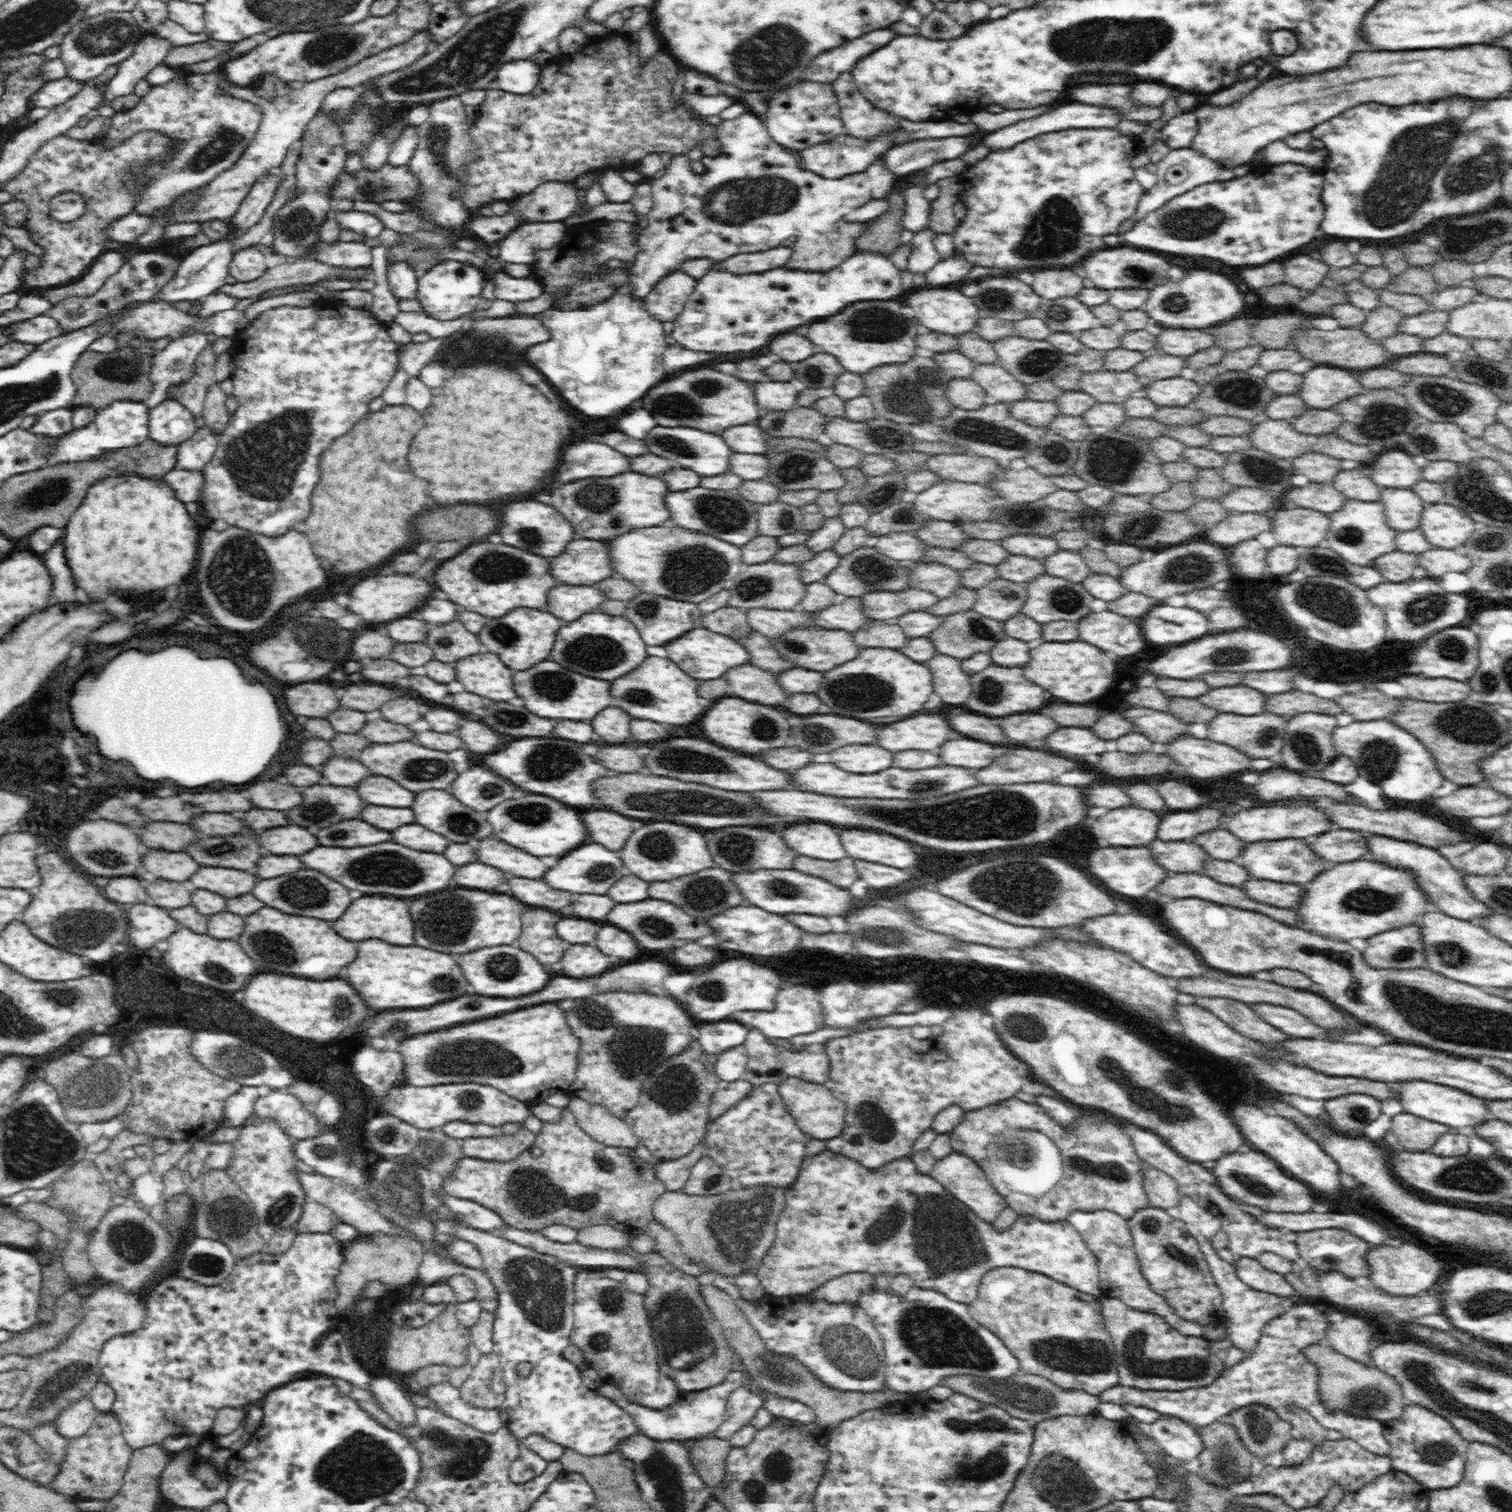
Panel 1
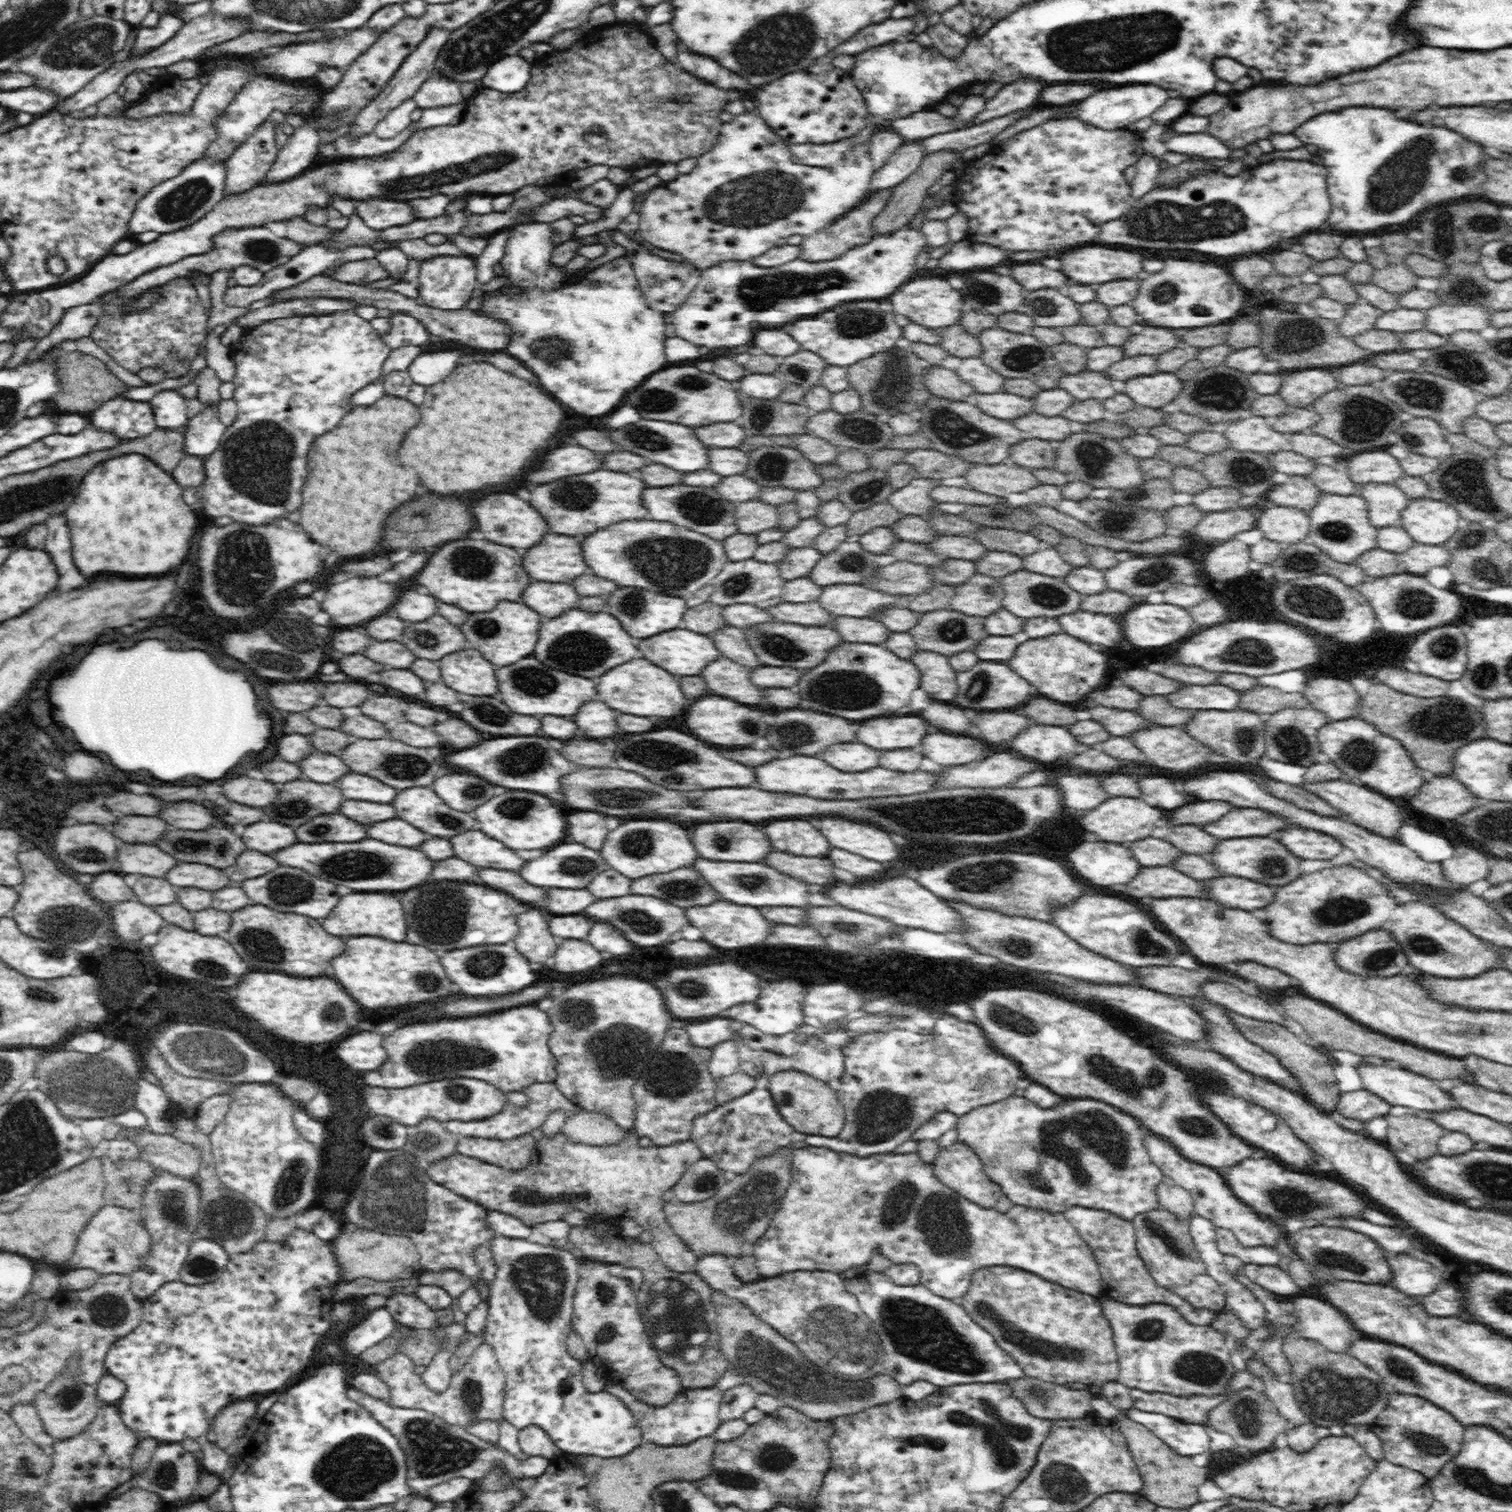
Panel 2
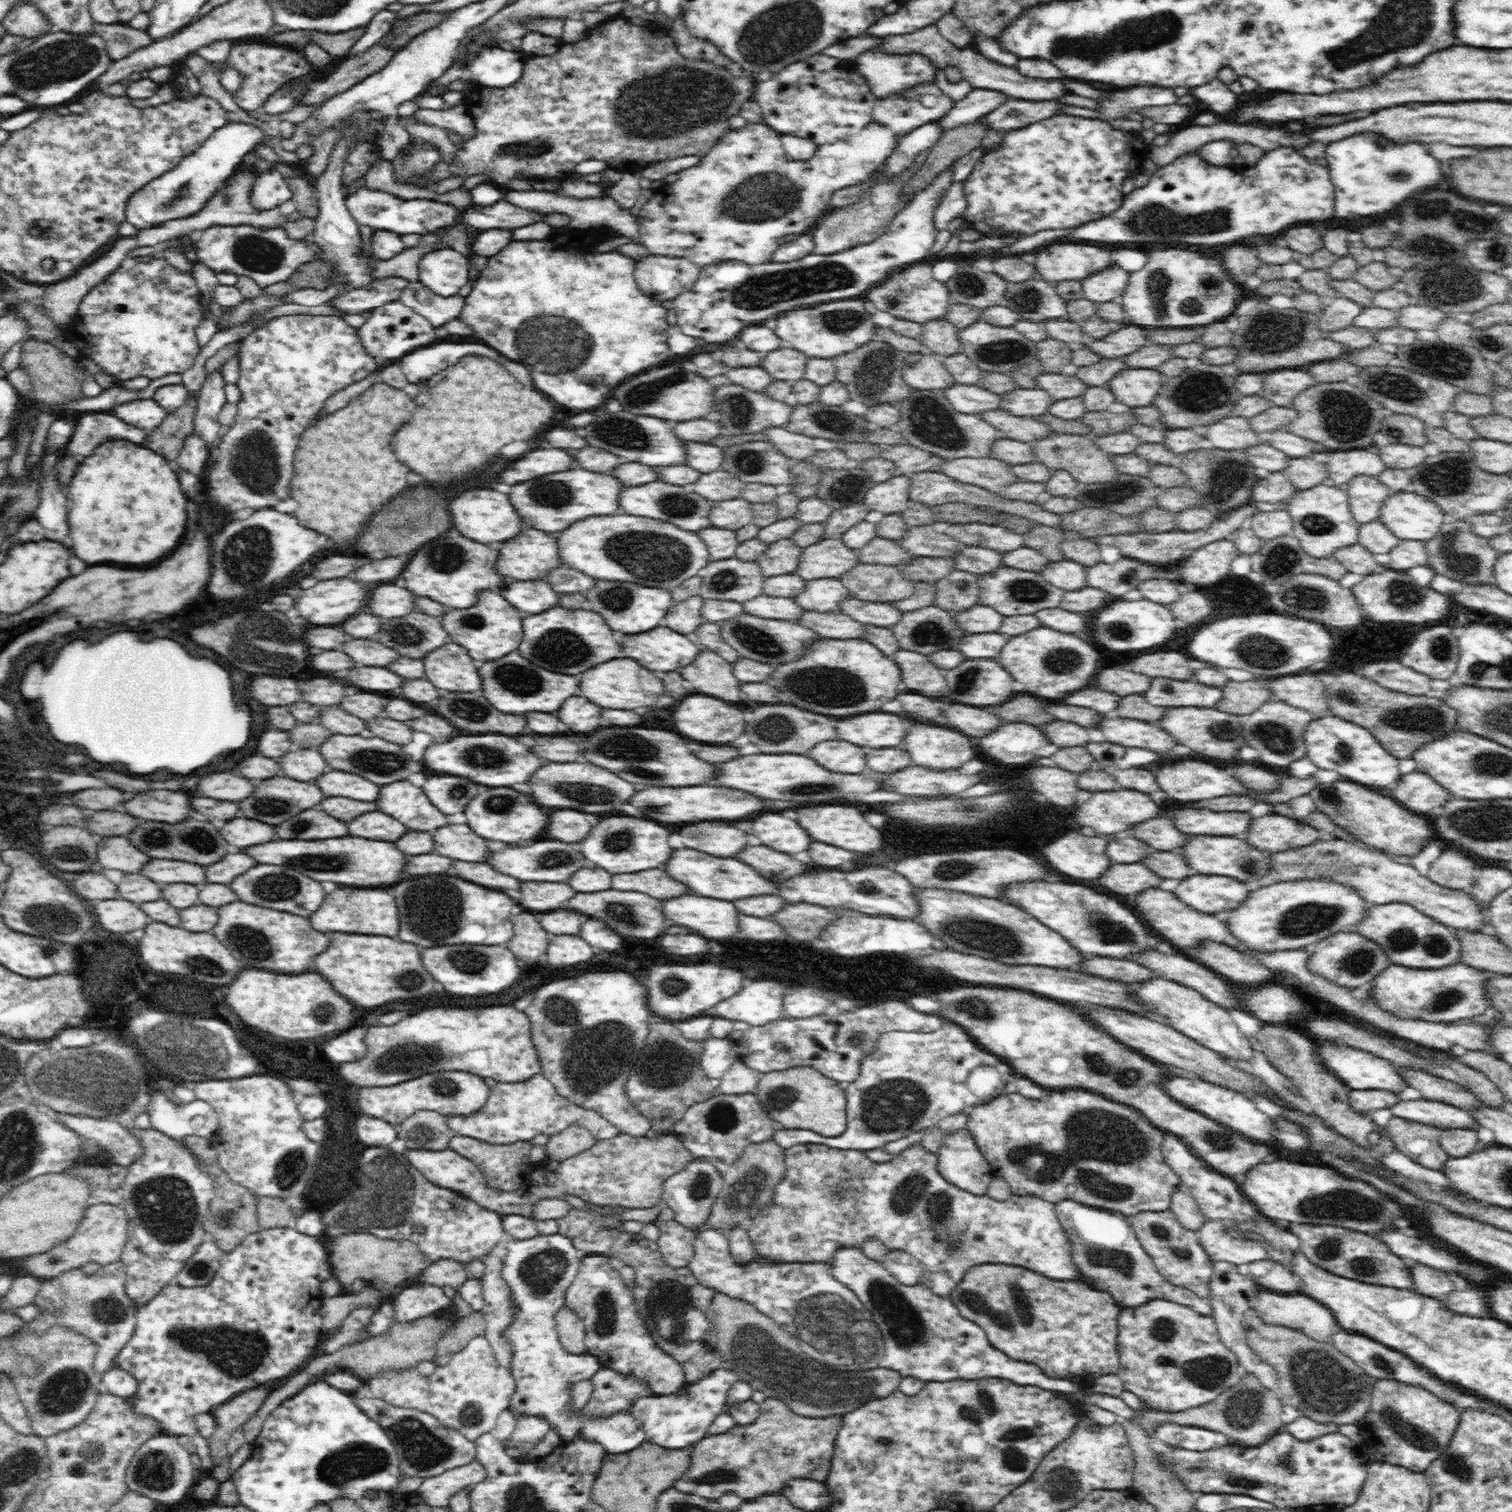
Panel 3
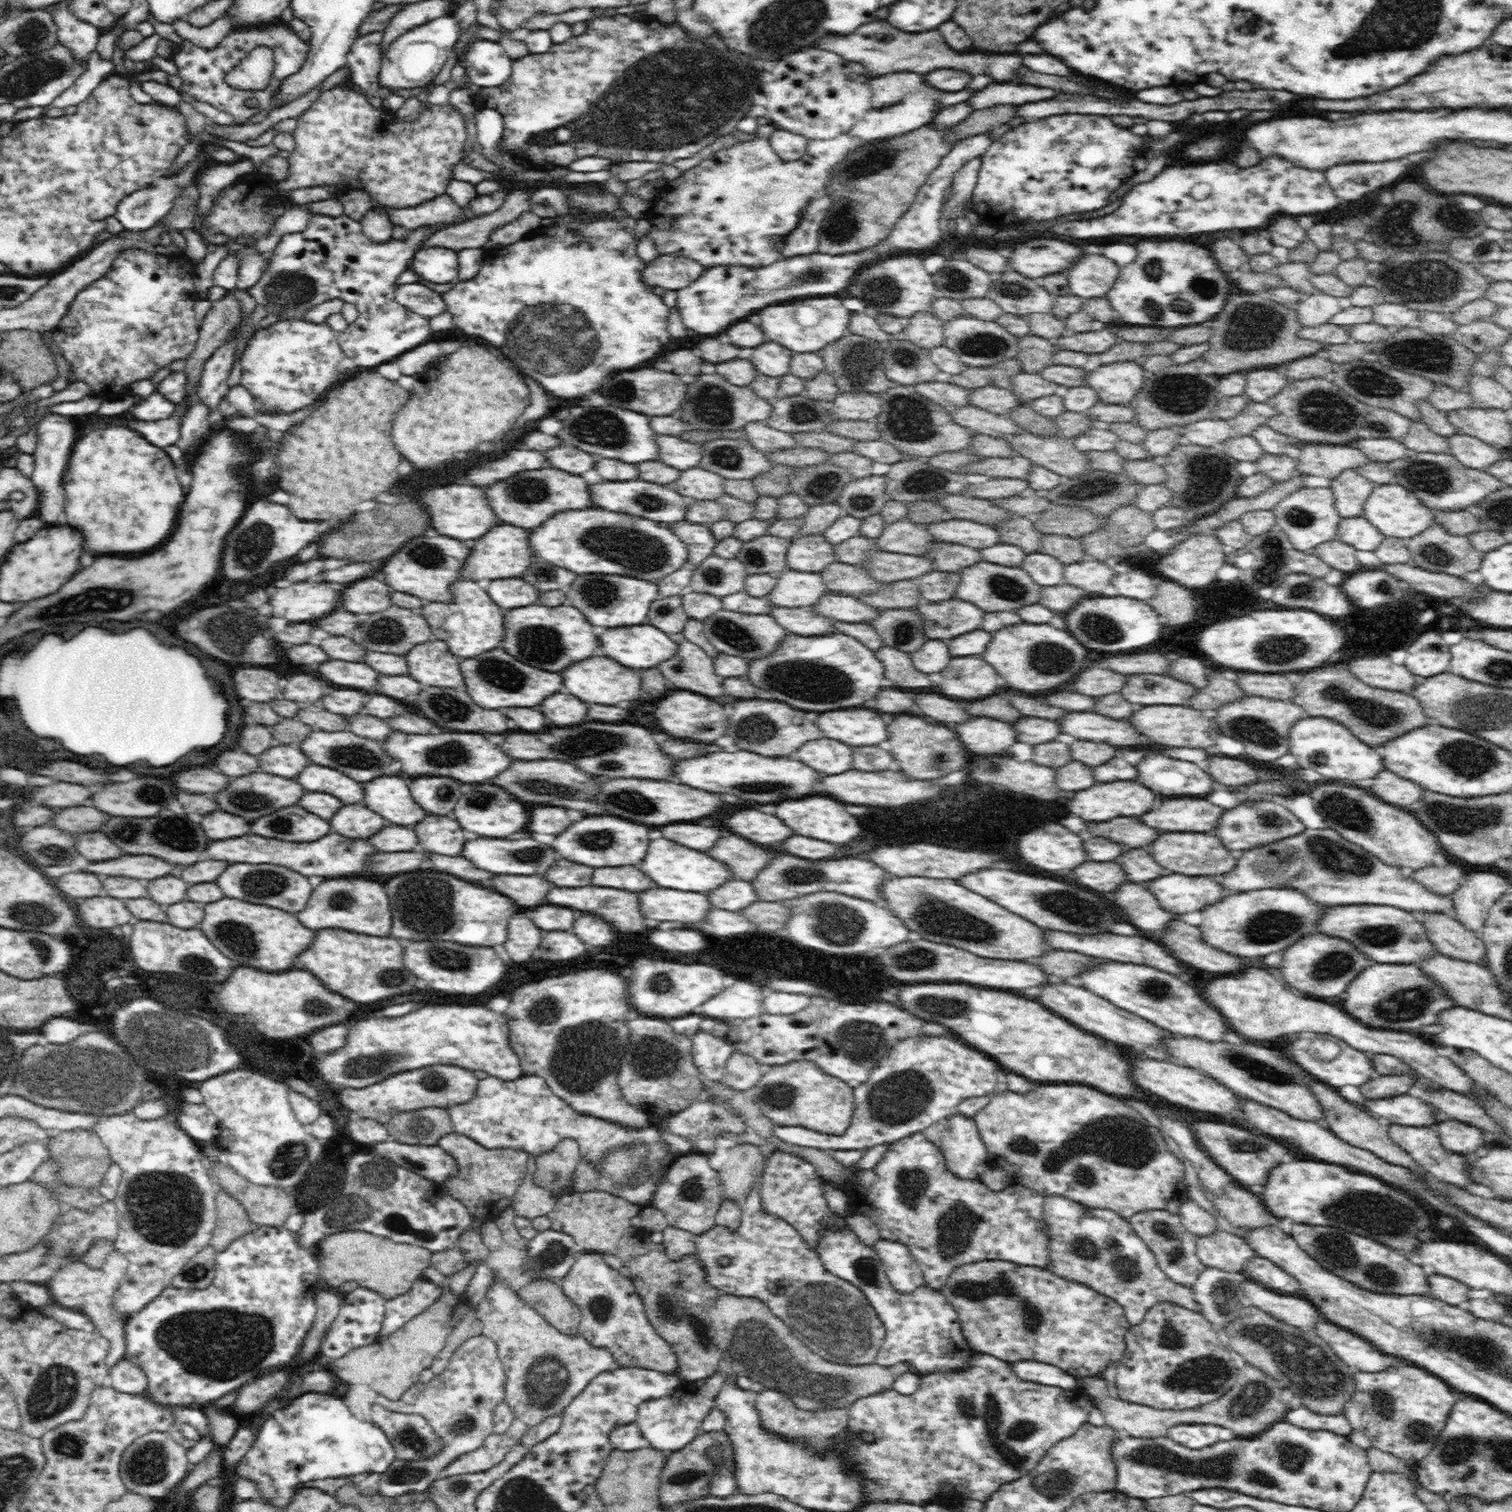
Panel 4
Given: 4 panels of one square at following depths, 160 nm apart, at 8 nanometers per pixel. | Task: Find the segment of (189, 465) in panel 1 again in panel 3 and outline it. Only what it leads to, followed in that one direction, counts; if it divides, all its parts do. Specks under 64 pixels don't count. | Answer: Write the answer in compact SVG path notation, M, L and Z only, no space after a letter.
M220 368L206 372L205 381L196 396L198 406L194 419L194 430L208 445L216 443L218 432L220 432L219 414L224 404L227 403L226 383Z

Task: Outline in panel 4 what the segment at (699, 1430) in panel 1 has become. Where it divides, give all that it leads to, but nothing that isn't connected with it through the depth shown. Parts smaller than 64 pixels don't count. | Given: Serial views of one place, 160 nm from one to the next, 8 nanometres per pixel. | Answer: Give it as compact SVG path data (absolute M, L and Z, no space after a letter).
M716 1372L711 1377L695 1381L695 1388L691 1391L689 1390L674 1395L670 1394L665 1397L658 1397L656 1400L647 1400L640 1404L635 1424L639 1427L644 1439L649 1443L649 1447L664 1452L674 1452L691 1444L698 1437L698 1430L702 1429L708 1412L711 1412L716 1408L716 1394L720 1392L720 1386L724 1384L724 1376L728 1376L728 1374L724 1375L722 1372Z

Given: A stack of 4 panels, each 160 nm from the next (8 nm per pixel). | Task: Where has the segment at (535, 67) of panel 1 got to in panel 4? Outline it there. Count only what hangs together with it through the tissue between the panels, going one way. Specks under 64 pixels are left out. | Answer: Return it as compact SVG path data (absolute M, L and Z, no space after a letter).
M488 40L474 42L466 54L466 71L473 87L500 86L512 72L512 60L502 44Z

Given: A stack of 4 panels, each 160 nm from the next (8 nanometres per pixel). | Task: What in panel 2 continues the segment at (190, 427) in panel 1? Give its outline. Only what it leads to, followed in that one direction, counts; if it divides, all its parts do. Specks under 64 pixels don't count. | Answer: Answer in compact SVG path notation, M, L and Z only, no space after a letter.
M176 389L157 392L149 401L159 428L179 428L189 423L186 399Z

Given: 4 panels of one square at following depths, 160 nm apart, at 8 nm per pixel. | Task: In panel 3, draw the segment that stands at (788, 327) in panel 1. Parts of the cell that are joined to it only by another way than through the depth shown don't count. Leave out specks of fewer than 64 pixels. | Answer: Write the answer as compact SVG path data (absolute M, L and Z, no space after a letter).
M950 164L932 183L910 198L910 202L891 220L887 231L876 240L856 245L846 252L822 256L805 255L792 262L773 262L748 266L742 262L720 262L716 266L702 268L702 274L688 291L681 291L673 299L680 330L693 338L722 344L740 335L744 328L762 324L768 318L776 319L782 312L812 308L822 302L846 300L864 296L864 290L887 280L892 272L920 262L934 246L939 229L934 222L936 207L954 182L954 165Z

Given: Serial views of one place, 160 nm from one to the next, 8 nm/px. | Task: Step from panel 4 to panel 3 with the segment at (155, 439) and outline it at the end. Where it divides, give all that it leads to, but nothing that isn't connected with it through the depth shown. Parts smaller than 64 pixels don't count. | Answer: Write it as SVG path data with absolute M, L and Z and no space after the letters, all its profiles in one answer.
M88 412L76 421L76 432L64 452L65 456L74 456L74 454L90 456L94 452L94 448L104 440L120 438L120 440L144 444L145 440L148 440L148 436L150 436L150 432L147 430L122 422L113 414L106 414L106 412L90 414Z

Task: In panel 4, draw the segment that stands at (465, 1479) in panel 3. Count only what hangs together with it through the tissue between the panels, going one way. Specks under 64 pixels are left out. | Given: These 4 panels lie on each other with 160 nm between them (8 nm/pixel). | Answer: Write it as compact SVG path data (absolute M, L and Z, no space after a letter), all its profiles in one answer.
M498 1272L486 1296L475 1307L483 1322L483 1334L497 1344L504 1368L504 1398L512 1409L512 1425L506 1433L488 1436L481 1448L461 1455L451 1462L439 1479L467 1473L484 1473L505 1460L512 1448L529 1432L550 1416L561 1416L575 1396L601 1372L622 1368L607 1348L593 1347L582 1335L562 1334L512 1290Z

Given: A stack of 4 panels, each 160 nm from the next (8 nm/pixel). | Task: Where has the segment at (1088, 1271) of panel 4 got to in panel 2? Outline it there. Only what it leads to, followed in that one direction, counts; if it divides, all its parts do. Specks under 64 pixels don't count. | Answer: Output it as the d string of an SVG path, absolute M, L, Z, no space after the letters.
M1072 1206L1062 1214L1067 1217L1068 1223L1072 1224L1084 1242L1092 1249L1102 1276L1102 1290L1114 1288L1116 1292L1122 1292L1122 1294L1132 1294L1132 1292L1150 1294L1150 1296L1120 1296L1119 1301L1134 1307L1152 1303L1171 1304L1188 1323L1197 1324L1197 1326L1211 1324L1216 1318L1217 1313L1215 1311L1209 1310L1209 1308L1193 1308L1181 1296L1174 1294L1167 1288L1157 1286L1152 1275L1149 1274L1148 1268L1145 1267L1145 1262L1139 1255L1136 1246L1135 1226L1130 1220L1120 1218L1108 1211L1084 1206Z

